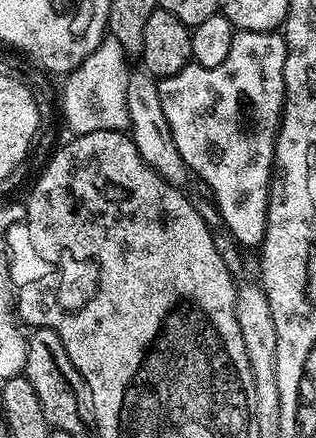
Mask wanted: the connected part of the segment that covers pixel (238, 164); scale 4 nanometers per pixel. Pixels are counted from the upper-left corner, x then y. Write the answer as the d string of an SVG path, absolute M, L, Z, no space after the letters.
M243 30L235 33L228 60L216 64L216 68L191 64L158 82L161 107L164 108L164 115L180 156L189 169L195 175L198 173L203 184L211 190L209 193L223 216L224 224L242 248L261 247L266 235L268 200L274 170L274 141L278 138L282 104L286 101L285 63L286 39L281 33Z

